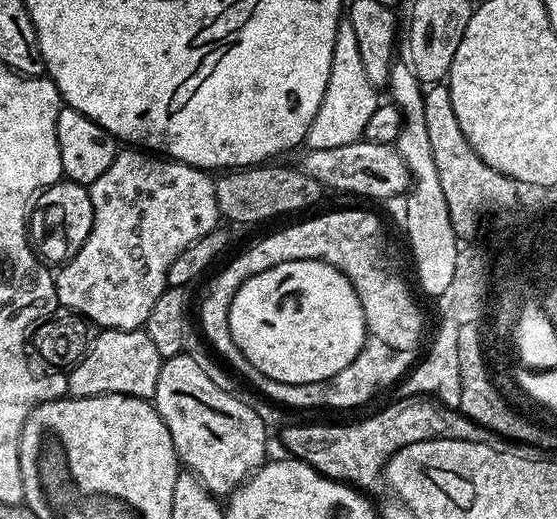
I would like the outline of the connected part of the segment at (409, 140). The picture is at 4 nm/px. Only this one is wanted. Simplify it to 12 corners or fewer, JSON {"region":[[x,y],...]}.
{"region":[[406,62],[387,87],[411,174],[403,227],[423,291],[443,294],[461,252]]}

